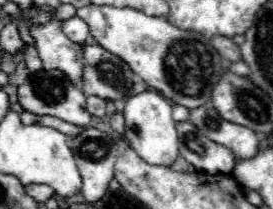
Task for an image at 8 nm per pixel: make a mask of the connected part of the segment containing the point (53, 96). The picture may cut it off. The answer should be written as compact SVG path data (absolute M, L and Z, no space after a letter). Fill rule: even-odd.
M39 71L39 73L33 73L19 87L19 103L29 113L53 115L53 117L59 117L59 119L63 119L67 123L79 125L79 127L87 127L89 121L91 121L91 115L85 109L83 91L77 85L69 83L69 79L65 79L65 75L61 75L61 71Z

